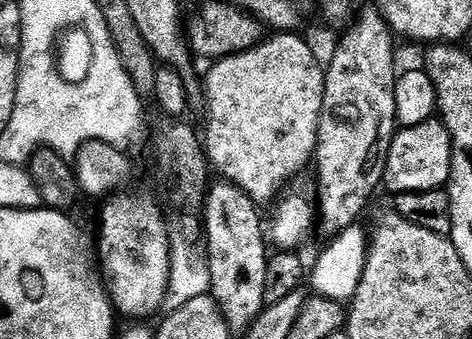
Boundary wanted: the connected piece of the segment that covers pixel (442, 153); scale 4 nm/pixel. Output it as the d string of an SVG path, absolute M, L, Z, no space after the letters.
M431 118L420 125L401 127L384 163L383 187L393 194L444 188L452 179L453 159L454 141L443 119Z

